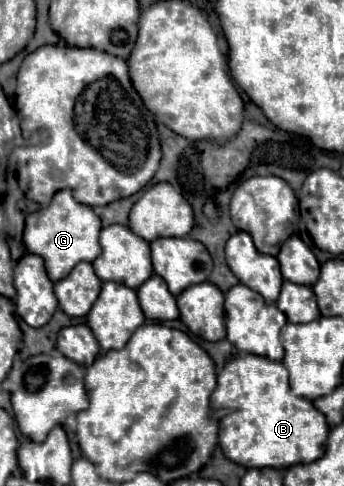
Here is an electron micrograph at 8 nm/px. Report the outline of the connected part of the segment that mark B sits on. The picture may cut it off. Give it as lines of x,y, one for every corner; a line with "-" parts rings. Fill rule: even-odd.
238,355
224,365
210,407
214,411
232,409
218,423
218,441
230,461
244,467
286,469
322,457
328,437
326,417
308,399
290,393
289,373
280,361
258,355

